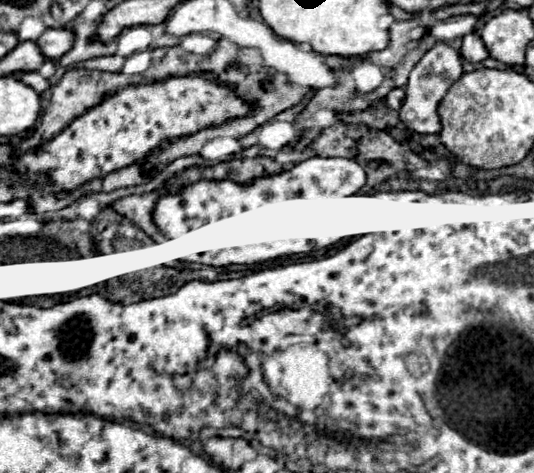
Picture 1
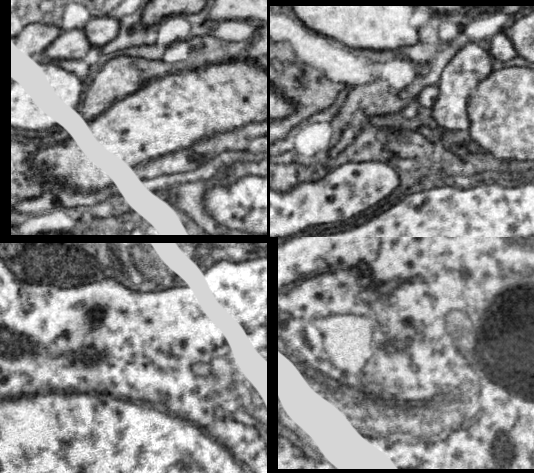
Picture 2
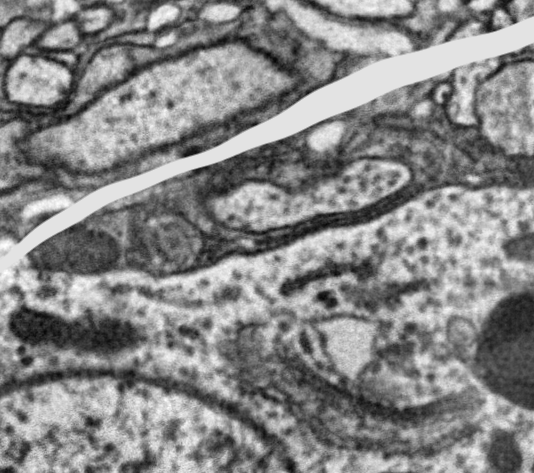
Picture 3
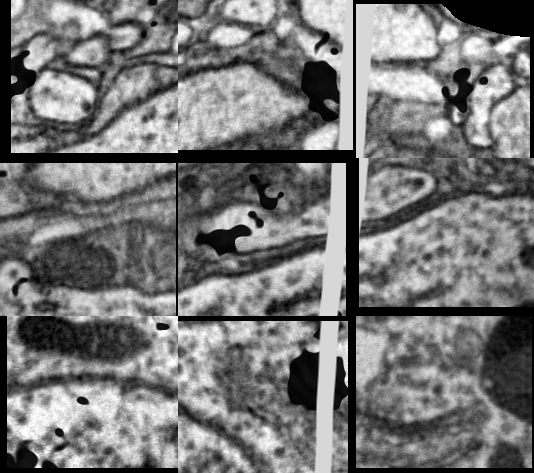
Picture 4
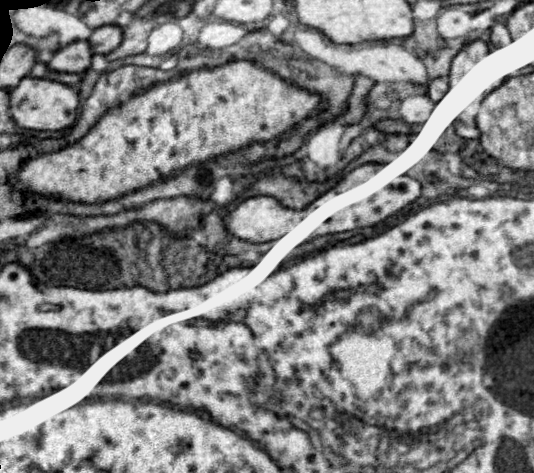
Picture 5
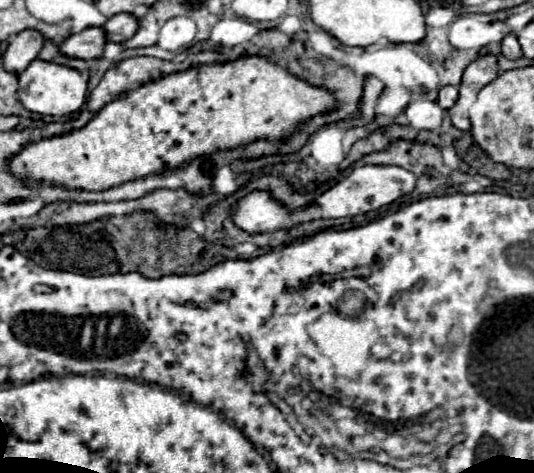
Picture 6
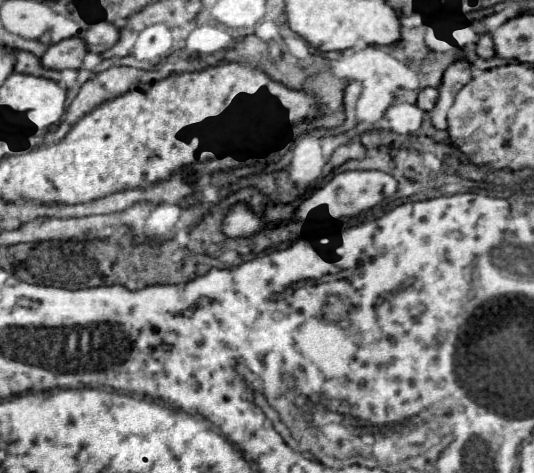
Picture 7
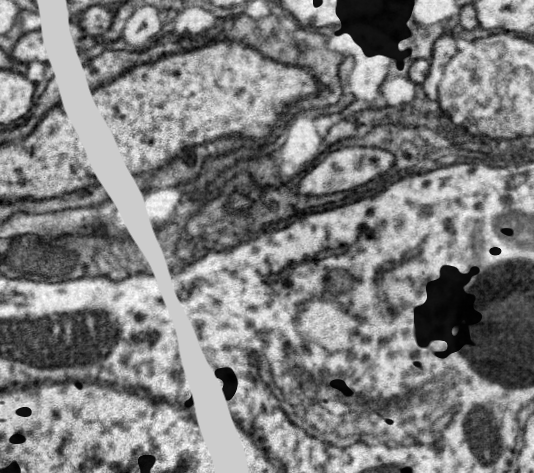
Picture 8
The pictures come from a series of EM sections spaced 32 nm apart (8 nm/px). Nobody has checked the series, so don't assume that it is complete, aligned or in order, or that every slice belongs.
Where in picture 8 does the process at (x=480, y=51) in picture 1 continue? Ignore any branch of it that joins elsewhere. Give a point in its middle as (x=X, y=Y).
(x=467, y=19)

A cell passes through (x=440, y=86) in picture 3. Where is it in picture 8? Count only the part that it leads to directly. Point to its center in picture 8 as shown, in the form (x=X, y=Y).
(x=419, y=70)

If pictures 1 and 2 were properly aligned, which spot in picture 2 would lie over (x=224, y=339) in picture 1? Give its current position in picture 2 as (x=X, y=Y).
(x=253, y=317)

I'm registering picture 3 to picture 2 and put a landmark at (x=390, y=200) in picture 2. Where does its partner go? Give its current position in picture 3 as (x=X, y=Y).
(x=402, y=194)

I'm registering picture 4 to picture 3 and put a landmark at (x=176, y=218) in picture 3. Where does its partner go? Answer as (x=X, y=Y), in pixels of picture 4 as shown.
(x=170, y=235)

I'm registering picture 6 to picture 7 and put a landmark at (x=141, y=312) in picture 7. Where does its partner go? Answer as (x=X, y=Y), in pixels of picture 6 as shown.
(x=157, y=302)

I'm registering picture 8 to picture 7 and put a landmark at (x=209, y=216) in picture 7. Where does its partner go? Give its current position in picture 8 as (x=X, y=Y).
(x=208, y=196)

